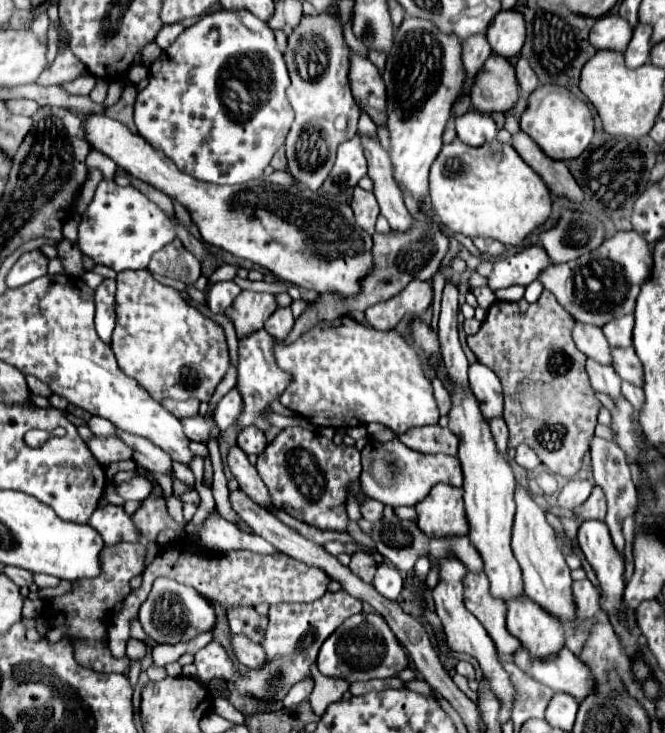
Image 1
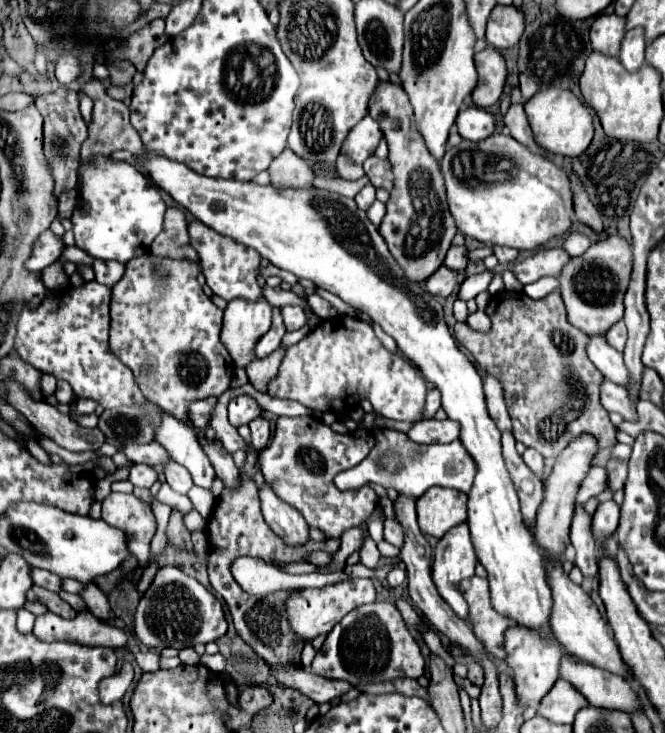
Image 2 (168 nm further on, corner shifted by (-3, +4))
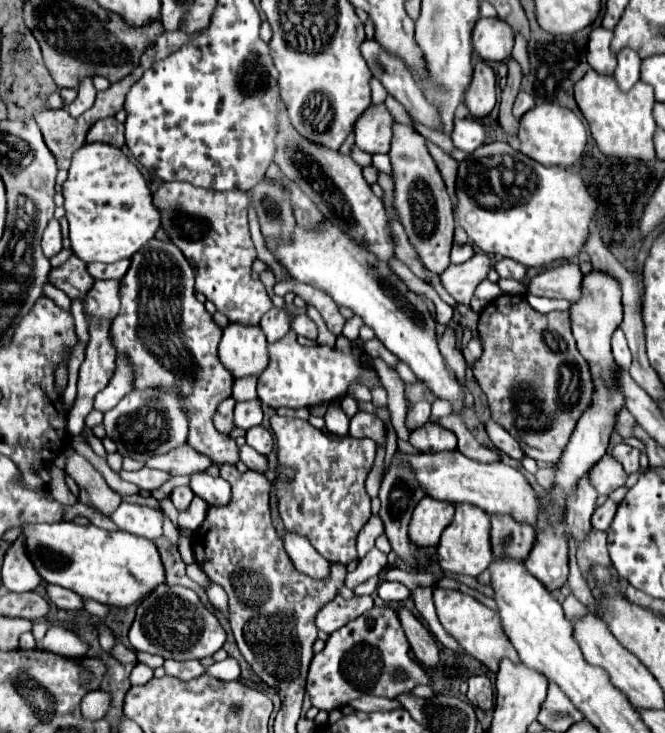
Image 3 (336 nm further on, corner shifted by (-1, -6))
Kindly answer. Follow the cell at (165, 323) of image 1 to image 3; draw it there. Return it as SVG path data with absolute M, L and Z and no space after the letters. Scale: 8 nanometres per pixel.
M150 240L134 254L132 264L120 284L120 312L112 322L110 338L116 354L126 358L134 372L134 388L158 388L180 398L180 408L188 418L188 444L208 456L212 464L236 464L236 442L216 432L212 416L216 406L232 394L234 378L218 358L222 328L214 322L202 302L196 300L194 270L174 244Z

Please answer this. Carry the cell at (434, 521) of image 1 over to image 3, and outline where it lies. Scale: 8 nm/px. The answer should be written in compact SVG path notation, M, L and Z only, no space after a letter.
M422 498L412 514L410 540L418 546L436 546L442 530L454 520L454 512L452 502Z

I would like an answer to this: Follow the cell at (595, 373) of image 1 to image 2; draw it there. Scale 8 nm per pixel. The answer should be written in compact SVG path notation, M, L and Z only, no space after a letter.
M604 380L600 398L602 398L602 406L604 406L608 412L618 412L624 420L628 420L628 422L638 422L638 414L636 414L634 402L628 398L626 390L620 388L618 384L614 384L614 382L610 382L610 380Z

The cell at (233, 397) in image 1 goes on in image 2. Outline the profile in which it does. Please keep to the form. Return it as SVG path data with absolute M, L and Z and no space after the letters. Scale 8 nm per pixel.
M236 396L230 400L228 406L228 420L232 422L232 426L240 426L240 424L248 424L254 418L258 418L262 414L262 408L258 406L258 402L252 396Z

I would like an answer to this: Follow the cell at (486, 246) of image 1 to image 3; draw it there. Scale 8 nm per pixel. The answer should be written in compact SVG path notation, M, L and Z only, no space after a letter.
M502 258L500 262L496 262L496 272L500 274L500 278L522 280L526 276L526 266L522 266L510 258Z

